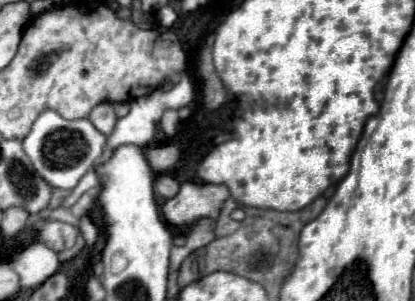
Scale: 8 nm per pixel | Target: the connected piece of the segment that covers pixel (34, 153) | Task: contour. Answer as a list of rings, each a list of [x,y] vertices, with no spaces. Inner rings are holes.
[[[46,110],[32,126],[30,134],[22,140],[24,152],[34,164],[34,170],[50,184],[52,188],[72,190],[80,178],[94,166],[100,158],[102,148],[106,144],[106,136],[98,132],[90,120],[64,120],[54,110]]]

